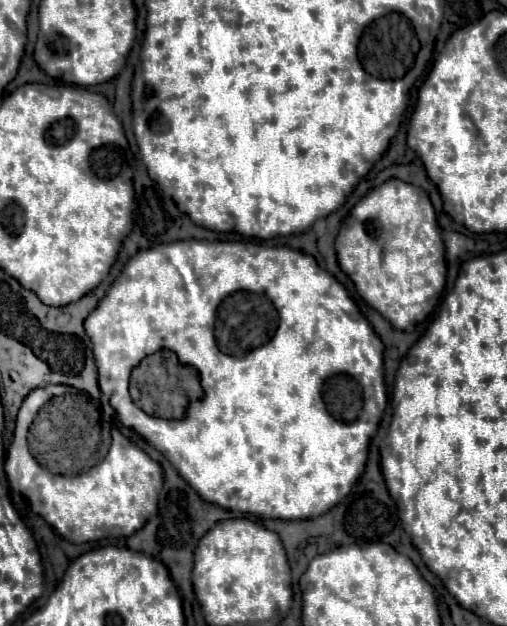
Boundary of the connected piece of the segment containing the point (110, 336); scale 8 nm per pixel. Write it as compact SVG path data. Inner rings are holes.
M178 240L178 242L170 242L170 244L158 244L148 250L136 252L128 260L128 264L122 268L120 276L110 286L108 294L100 300L100 304L86 318L84 328L94 346L96 366L106 368L106 372L110 374L110 378L114 382L114 392L110 396L110 404L116 410L120 422L128 428L134 428L156 450L160 450L174 464L174 468L180 472L180 476L204 500L218 504L226 510L250 512L250 514L258 514L264 518L278 518L278 520L314 518L314 516L322 516L332 506L336 506L340 500L344 500L350 494L356 480L360 478L360 474L364 472L370 438L376 432L388 402L383 379L384 344L372 330L370 322L360 314L360 310L356 308L352 298L346 294L346 288L336 278L322 272L316 266L316 260L312 256L306 256L306 254L286 248L286 246L268 248L268 246L244 244L244 242ZM158 348L168 348L168 350L176 352L178 360L182 364L194 366L202 378L204 398L192 402L186 410L186 416L180 420L164 420L164 418L148 416L144 410L140 410L132 402L132 398L128 394L128 376L130 376L132 368L136 368L144 356L158 352Z

